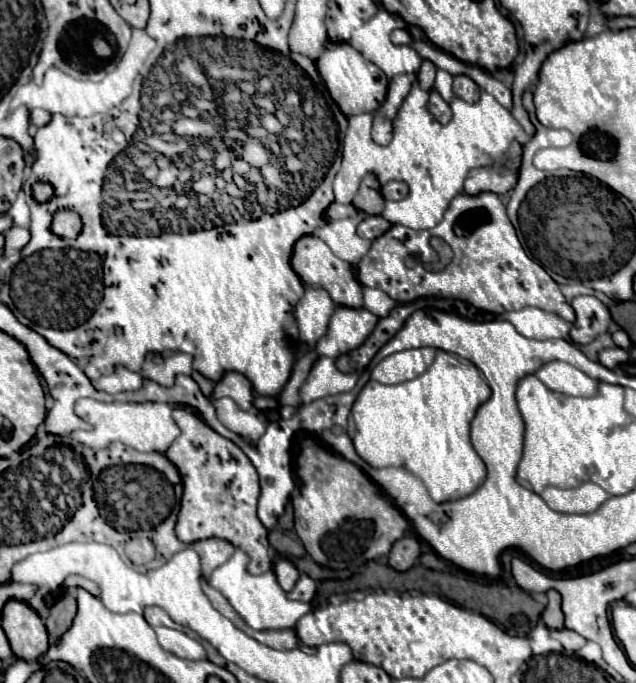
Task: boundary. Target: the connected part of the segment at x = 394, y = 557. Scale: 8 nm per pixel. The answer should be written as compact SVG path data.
M406 535L402 539L398 539L394 543L394 547L390 549L390 567L394 567L396 571L406 571L410 569L422 555L422 545L418 541L418 537L414 535Z

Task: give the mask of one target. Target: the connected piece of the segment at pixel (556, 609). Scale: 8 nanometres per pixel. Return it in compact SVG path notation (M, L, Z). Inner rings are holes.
M548 591L548 605L542 613L542 621L550 627L550 629L564 629L564 615L560 609L562 597L556 591Z

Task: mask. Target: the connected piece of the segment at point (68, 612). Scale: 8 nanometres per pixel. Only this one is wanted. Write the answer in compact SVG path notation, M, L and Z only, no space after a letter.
M64 593L52 607L50 615L46 619L48 635L54 639L60 639L62 633L72 625L72 619L76 615L76 599L72 593Z

